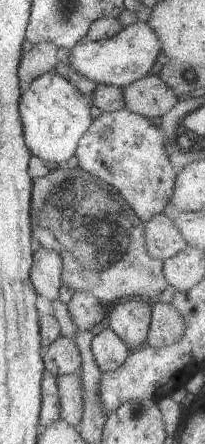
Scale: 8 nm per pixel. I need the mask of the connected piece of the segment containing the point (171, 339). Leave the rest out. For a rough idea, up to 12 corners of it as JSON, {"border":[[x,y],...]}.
{"border":[[151,304],[146,345],[178,342],[186,323],[174,305]]}

